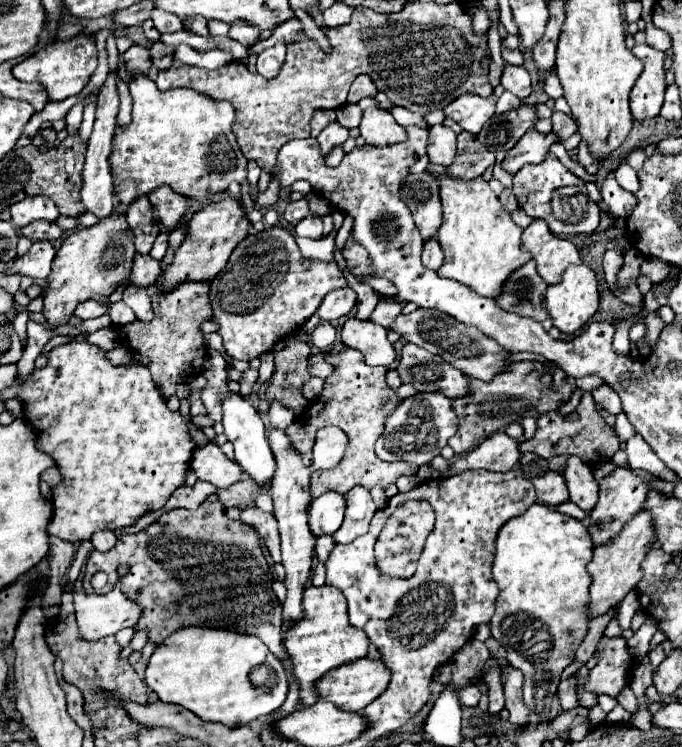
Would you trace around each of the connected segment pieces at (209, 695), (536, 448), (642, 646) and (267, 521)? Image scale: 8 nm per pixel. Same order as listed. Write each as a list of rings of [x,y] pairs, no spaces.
[[[181,628],[151,654],[145,684],[161,702],[179,704],[201,720],[237,728],[281,708],[289,692],[287,668],[255,636],[217,628]]]
[[[583,392],[579,406],[571,414],[561,416],[559,412],[549,412],[537,418],[535,436],[531,440],[521,442],[519,450],[535,452],[541,458],[547,458],[553,470],[563,470],[563,460],[571,454],[579,456],[585,464],[599,464],[599,462],[611,460],[611,456],[619,450],[619,438],[617,438],[617,432],[597,414],[593,406],[593,396],[589,392]]]
[[[647,616],[645,624],[633,634],[633,638],[627,640],[627,648],[629,648],[631,656],[643,658],[649,652],[649,644],[651,644],[651,638],[657,632],[657,628],[659,628],[659,622],[653,616]]]
[[[247,508],[241,512],[241,522],[251,524],[257,534],[263,538],[273,562],[281,562],[281,552],[279,552],[279,532],[277,532],[277,520],[273,514],[263,512],[259,508]]]

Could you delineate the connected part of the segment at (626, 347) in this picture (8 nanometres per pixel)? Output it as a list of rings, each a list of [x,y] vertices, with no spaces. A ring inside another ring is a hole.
[[[633,316],[623,320],[619,326],[617,326],[617,332],[615,332],[615,338],[613,338],[613,350],[619,352],[619,354],[629,354],[631,350],[631,342],[629,342],[629,328],[633,326]]]

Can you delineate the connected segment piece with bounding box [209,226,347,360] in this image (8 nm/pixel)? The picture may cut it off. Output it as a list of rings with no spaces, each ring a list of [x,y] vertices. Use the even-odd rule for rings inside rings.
[[[273,226],[271,230],[263,230],[257,234],[249,234],[239,248],[233,250],[225,270],[221,270],[211,282],[209,302],[213,308],[213,320],[219,324],[219,336],[223,338],[223,346],[227,356],[235,360],[251,360],[257,358],[277,346],[277,342],[283,342],[287,336],[295,334],[307,318],[311,318],[321,304],[323,296],[331,290],[345,288],[347,282],[341,274],[341,268],[337,262],[319,262],[303,258],[295,238],[289,230]]]

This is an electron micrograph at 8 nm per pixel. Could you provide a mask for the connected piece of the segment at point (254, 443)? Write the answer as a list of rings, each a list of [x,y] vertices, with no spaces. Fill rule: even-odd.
[[[225,394],[223,396],[223,428],[225,428],[225,436],[227,442],[233,444],[233,452],[235,452],[235,462],[255,480],[255,482],[267,482],[273,478],[275,472],[275,460],[273,460],[273,452],[267,444],[267,436],[265,436],[265,426],[263,420],[259,416],[259,412],[239,394]]]

